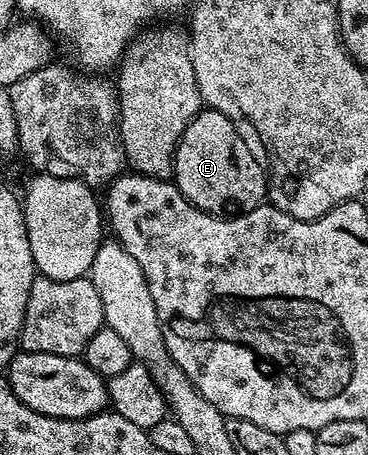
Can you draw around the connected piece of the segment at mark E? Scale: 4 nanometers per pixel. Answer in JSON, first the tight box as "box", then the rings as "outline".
{"box":[171,109,267,217],"outline":[[[212,109],[202,110],[200,115],[193,118],[191,125],[187,125],[177,151],[173,154],[171,175],[181,194],[200,211],[207,211],[218,217],[232,217],[246,211],[253,211],[262,206],[267,195],[266,168],[265,171],[261,168],[260,161],[253,156],[253,151],[245,144],[244,137],[233,127],[236,127],[234,120],[223,113]]]}

